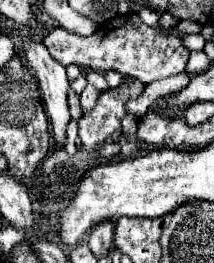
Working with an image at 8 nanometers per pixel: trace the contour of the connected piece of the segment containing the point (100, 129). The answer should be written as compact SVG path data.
M130 79L130 85L120 85L116 89L102 93L98 97L96 107L78 121L82 149L94 151L102 147L106 139L116 137L116 131L120 135L120 119L126 115L124 103L128 99L138 97L142 91L144 85L136 79Z

